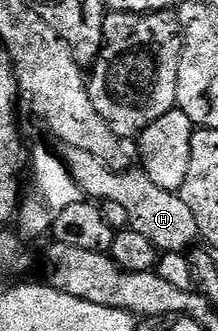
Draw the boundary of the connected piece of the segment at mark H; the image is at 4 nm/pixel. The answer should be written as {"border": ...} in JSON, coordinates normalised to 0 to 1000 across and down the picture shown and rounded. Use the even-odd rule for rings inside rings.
{"border":[[[312,438],[284,441],[280,483],[385,598],[436,613],[495,607],[560,622],[587,650],[592,689],[665,710],[665,722],[683,722],[683,734],[702,734],[734,767],[839,764],[917,725],[904,662],[885,662],[885,637],[867,637],[849,601],[817,583],[780,583],[720,565],[720,553],[702,553],[702,541],[683,541],[651,517],[518,517],[482,505],[463,480],[408,468],[408,456],[372,456],[372,444]]]}

